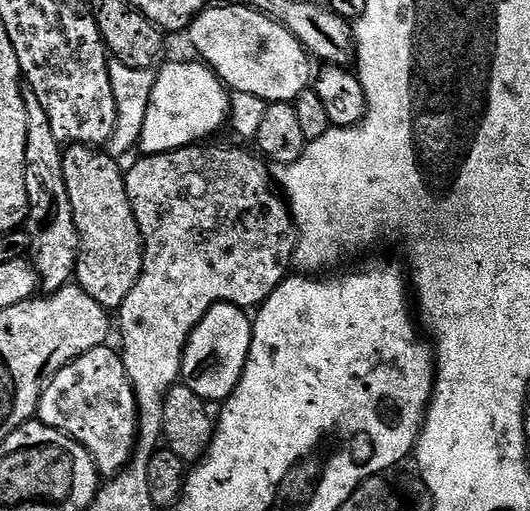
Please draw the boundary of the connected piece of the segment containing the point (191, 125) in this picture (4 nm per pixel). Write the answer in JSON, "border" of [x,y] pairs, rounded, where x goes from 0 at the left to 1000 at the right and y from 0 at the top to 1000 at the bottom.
{"border":[[[383,121],[317,125],[292,143],[281,211],[268,241],[262,295],[296,305],[375,284],[434,235],[434,180],[421,157]]]}

